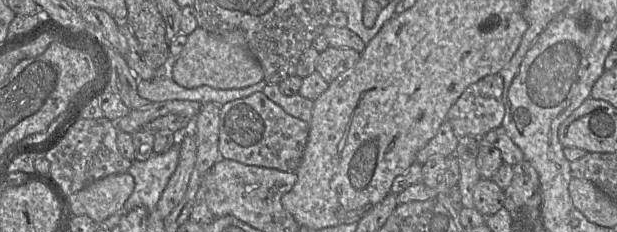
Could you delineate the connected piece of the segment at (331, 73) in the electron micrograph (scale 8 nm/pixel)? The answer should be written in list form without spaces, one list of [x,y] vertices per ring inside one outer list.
[[[329,46],[319,53],[316,60],[317,71],[327,83],[332,82],[341,73],[353,67],[360,59],[361,53],[352,48],[334,48]]]

